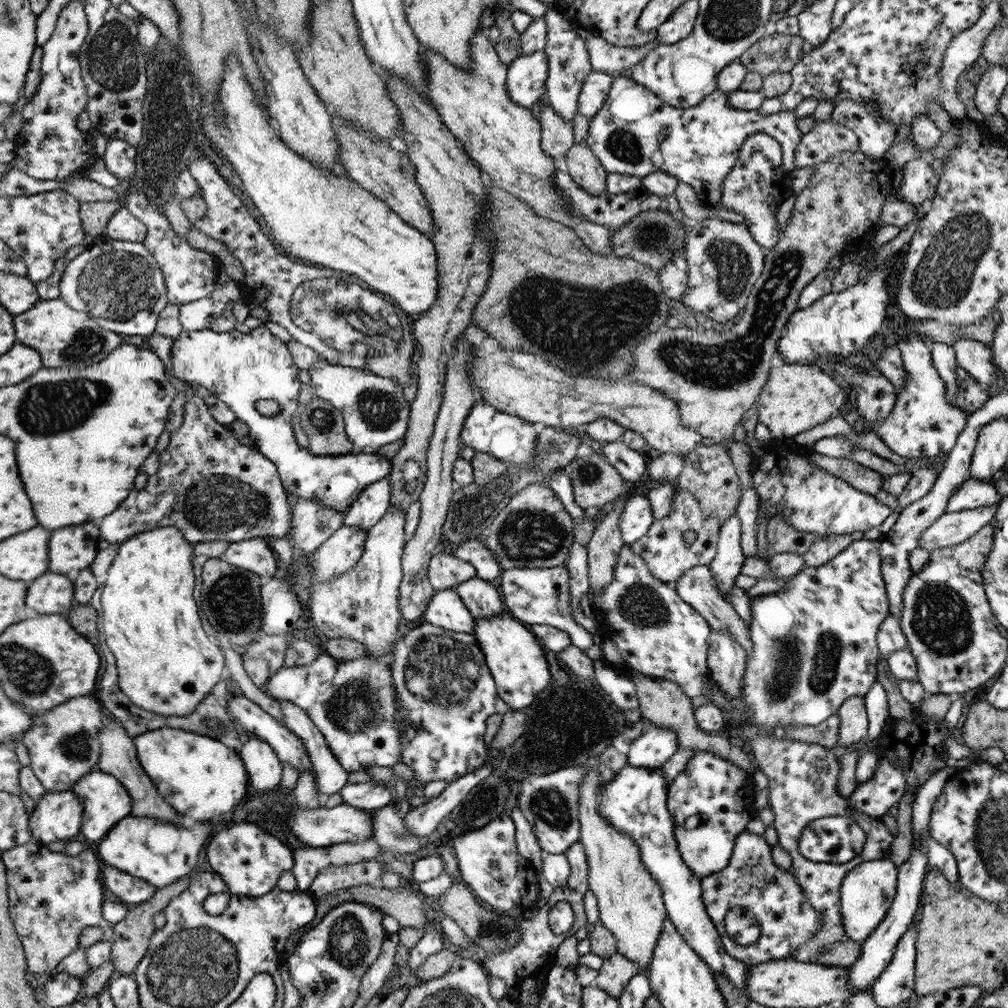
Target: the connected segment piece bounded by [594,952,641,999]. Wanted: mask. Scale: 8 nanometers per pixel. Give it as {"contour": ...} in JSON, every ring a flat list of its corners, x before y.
{"contour":[[616,952,604,961,602,968,598,970,599,974,594,985,618,999,624,992,628,981,639,974,640,970,641,968,637,966,636,962,625,958,622,953]]}

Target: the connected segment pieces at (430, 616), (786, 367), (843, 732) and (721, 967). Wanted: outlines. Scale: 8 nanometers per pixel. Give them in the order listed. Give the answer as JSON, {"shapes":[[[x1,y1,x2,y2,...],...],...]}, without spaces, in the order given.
{"shapes":[[[455,589,435,591,423,617,426,623,466,634,473,634,476,626,475,618]],[[776,363,772,366,768,382,758,400,759,422,762,422,776,439,789,439,801,432,825,423,835,416,846,402,846,393,825,371,815,364]],[[863,695,847,699,837,714,840,718,837,746,852,746,867,737,869,722]],[[627,764,616,774,615,780,602,784,598,811,610,821,610,825,614,825,624,835,630,835,638,844,642,863,662,889,666,915,684,941,697,952,713,973,722,974,730,980,730,984,734,984,736,990,742,990,746,995,749,966,732,958,724,950,717,929,708,917,701,899,701,879,684,864,678,852,674,822,668,812,668,787,662,767,640,768]]]}

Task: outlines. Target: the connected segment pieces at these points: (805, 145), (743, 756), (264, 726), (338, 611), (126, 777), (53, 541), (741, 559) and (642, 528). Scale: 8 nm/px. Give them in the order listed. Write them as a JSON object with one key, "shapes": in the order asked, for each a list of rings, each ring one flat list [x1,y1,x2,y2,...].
{"shapes":[[[830,117,815,121,815,126,801,135,794,163,797,167,814,167,830,157,858,148,859,138,856,133]],[[629,670,628,676,635,684,640,707,638,711,648,720,652,726,672,729,678,737,678,749,692,748,696,751,714,752,716,756,722,756,724,760,732,762,734,766,740,767,740,770,752,777,752,774,758,769,752,761,749,753,746,753,740,746,734,746,730,740,720,737,720,734,707,733,700,730,694,716,694,704,692,700,682,690,679,683,663,679,662,677,649,677,636,670]],[[242,693,232,694,228,713,234,722,240,723,260,739,264,739,274,749,278,758,290,764,298,773,310,772,314,776,311,758,308,757,304,741,296,733,282,725,274,716,264,711,258,704,245,698]],[[388,507,378,524,367,531,366,549,358,565,338,577,322,581,310,593,311,620,324,639,356,639,366,645,370,657,376,657,395,645,400,637,398,595,403,576,401,559,408,540,404,531,406,511,402,507]],[[107,712,104,715,104,728,100,728,99,740,102,744,102,752,100,753,100,760,96,768,106,772,106,774,115,775,130,792,132,802,134,803,130,816,160,818,160,820,172,822,172,824,182,825,182,820,184,820,183,815,174,810,164,800,164,797,158,792,152,779,142,768,133,738,126,733,126,729,122,727,120,721,112,718]],[[95,522,82,525,66,526,64,530,54,530,50,538,50,570,52,572,73,576,95,563,98,552,98,524]],[[736,512,721,525,715,560,708,565,712,577,718,581,718,589,730,600,730,591,736,576,746,560,740,545,741,526]],[[632,496,624,505,624,511,620,513,622,540,628,545,636,542,648,532,654,521,654,513,647,496]]]}

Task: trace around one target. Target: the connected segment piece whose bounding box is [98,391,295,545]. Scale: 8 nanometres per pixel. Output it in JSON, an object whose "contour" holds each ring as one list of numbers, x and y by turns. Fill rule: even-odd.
{"contour":[[192,395,184,403,184,420,176,433,170,436,170,444,160,457,160,468,149,477,147,486,136,490,114,513,108,514,100,524,104,540,110,544,121,543,146,530,174,526,182,530,184,538,193,545,197,542,224,540,236,543,251,538,286,538,292,529,292,508,295,500,287,493,279,470,266,455,256,449,242,446,233,432,210,416,208,406,200,396]]}

